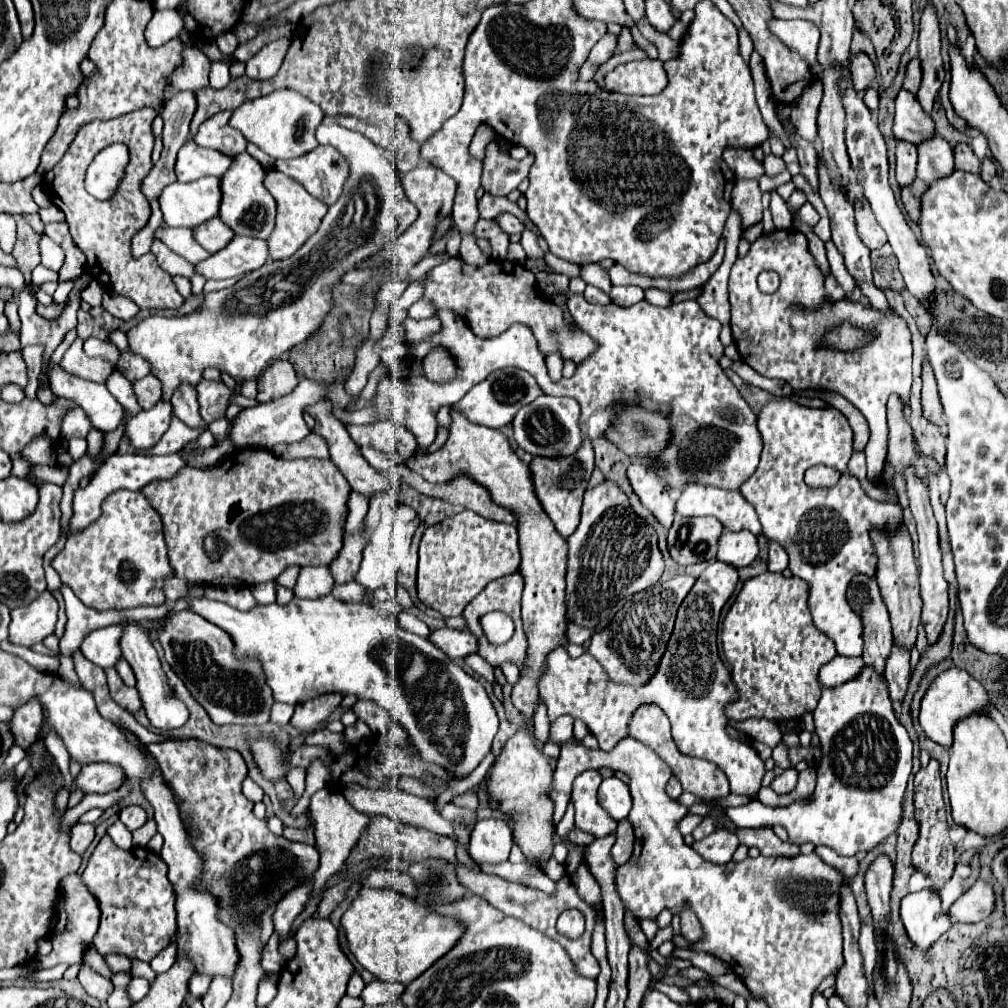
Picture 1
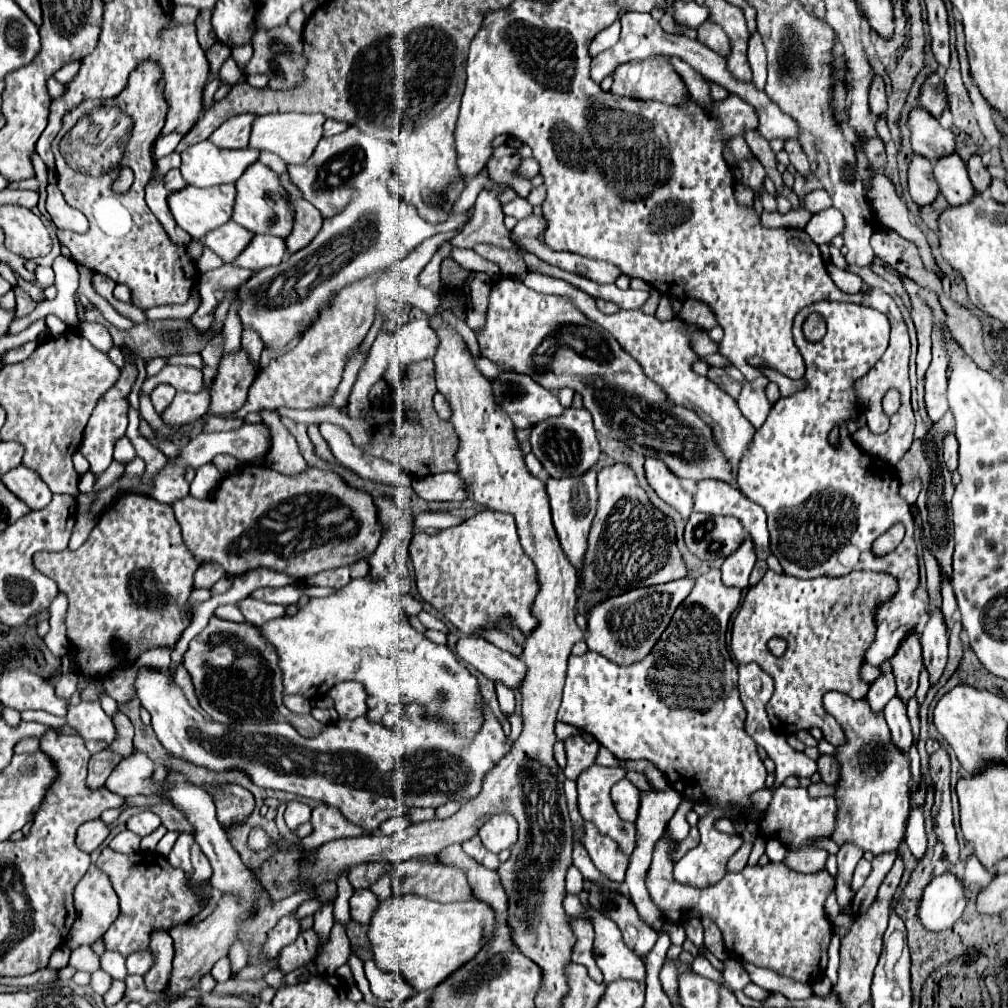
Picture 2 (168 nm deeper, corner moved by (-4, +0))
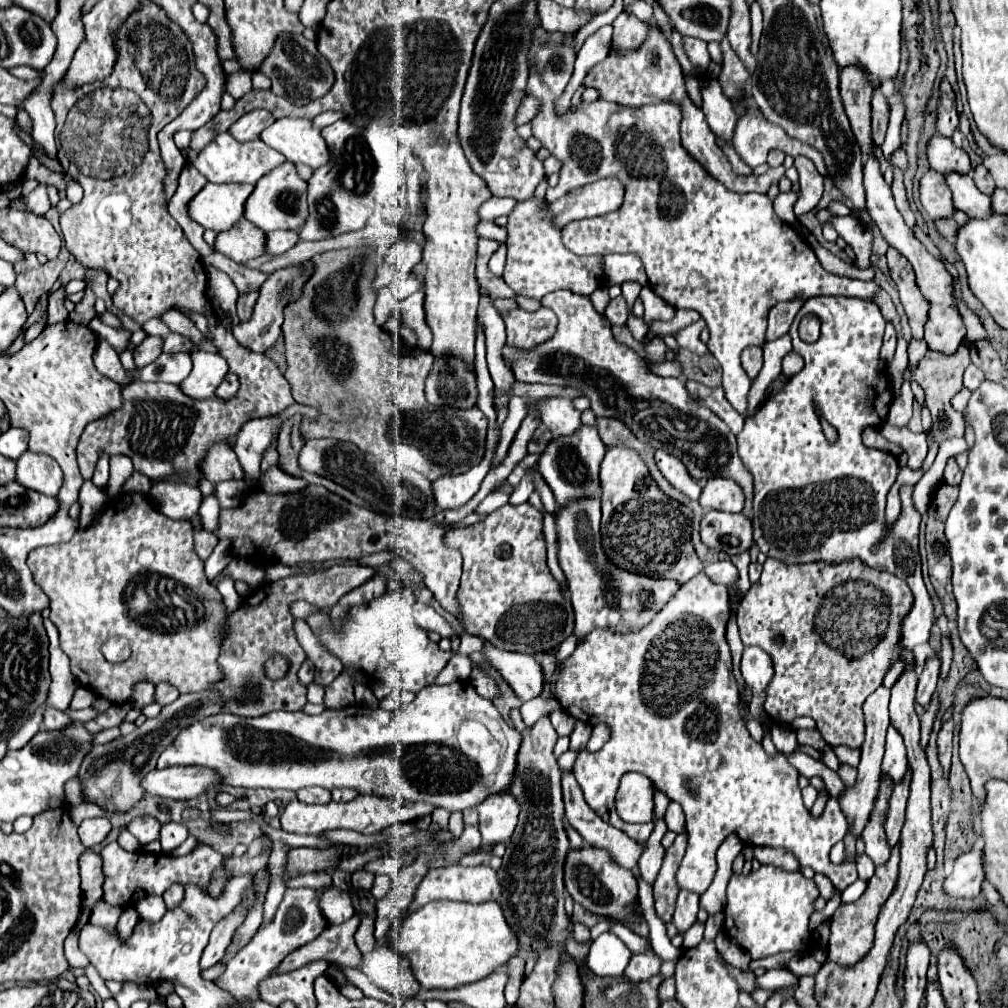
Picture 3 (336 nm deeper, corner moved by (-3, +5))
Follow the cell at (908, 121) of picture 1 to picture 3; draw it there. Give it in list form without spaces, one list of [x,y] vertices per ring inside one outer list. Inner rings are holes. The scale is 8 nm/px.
[[[933,134],[927,142],[927,158],[931,168],[941,174],[947,174],[947,170],[959,170],[965,174],[971,172],[967,152],[963,148],[957,148],[951,138],[945,138],[941,134]]]

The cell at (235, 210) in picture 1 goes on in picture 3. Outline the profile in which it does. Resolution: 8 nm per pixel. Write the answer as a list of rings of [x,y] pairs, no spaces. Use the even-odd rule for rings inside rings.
[[[283,162],[275,170],[269,170],[255,184],[255,190],[245,202],[245,218],[253,222],[263,232],[273,230],[291,230],[299,234],[307,220],[307,184],[295,172],[293,162]]]

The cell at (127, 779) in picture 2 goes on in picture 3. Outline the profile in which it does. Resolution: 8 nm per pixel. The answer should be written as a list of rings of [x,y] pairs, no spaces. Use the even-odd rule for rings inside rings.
[[[169,766],[163,770],[151,770],[143,780],[141,788],[145,794],[169,798],[169,800],[191,800],[201,796],[211,784],[219,784],[221,778],[201,766]]]

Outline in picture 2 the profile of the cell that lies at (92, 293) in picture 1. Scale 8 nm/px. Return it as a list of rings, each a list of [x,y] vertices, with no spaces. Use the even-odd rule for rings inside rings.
[[[126,361],[122,373],[120,373],[120,379],[116,381],[116,385],[112,387],[112,391],[108,391],[96,405],[88,425],[86,425],[86,431],[84,431],[84,439],[82,439],[82,445],[80,445],[80,453],[90,461],[90,473],[94,475],[100,475],[102,471],[106,471],[112,463],[112,451],[114,451],[114,443],[118,439],[124,437],[126,433],[126,427],[128,427],[128,393],[136,381],[136,375],[138,375],[138,369],[132,361]]]

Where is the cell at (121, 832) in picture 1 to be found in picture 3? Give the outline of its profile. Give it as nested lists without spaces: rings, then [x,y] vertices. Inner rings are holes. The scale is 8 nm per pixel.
[[[123,828],[121,830],[121,834],[119,834],[119,840],[117,840],[119,844],[121,844],[121,848],[125,848],[127,852],[137,852],[139,848],[141,848],[141,844],[139,844],[139,840],[127,830],[127,828]]]

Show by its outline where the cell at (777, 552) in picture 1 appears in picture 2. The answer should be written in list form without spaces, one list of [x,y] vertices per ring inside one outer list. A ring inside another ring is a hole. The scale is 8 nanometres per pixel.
[[[716,479],[700,481],[698,493],[694,497],[694,511],[708,515],[732,515],[740,519],[744,529],[752,535],[754,543],[768,551],[766,513],[760,505],[752,503],[738,487]]]

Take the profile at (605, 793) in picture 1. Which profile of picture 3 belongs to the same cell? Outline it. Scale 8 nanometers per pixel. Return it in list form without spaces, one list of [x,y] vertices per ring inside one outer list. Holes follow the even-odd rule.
[[[627,772],[621,778],[617,798],[617,814],[625,822],[653,820],[653,782],[637,772]]]

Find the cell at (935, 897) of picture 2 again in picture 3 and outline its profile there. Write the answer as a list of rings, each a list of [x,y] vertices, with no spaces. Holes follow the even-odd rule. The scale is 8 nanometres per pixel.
[[[979,837],[973,848],[955,860],[955,870],[943,882],[943,894],[949,898],[975,898],[981,892],[984,840]]]

